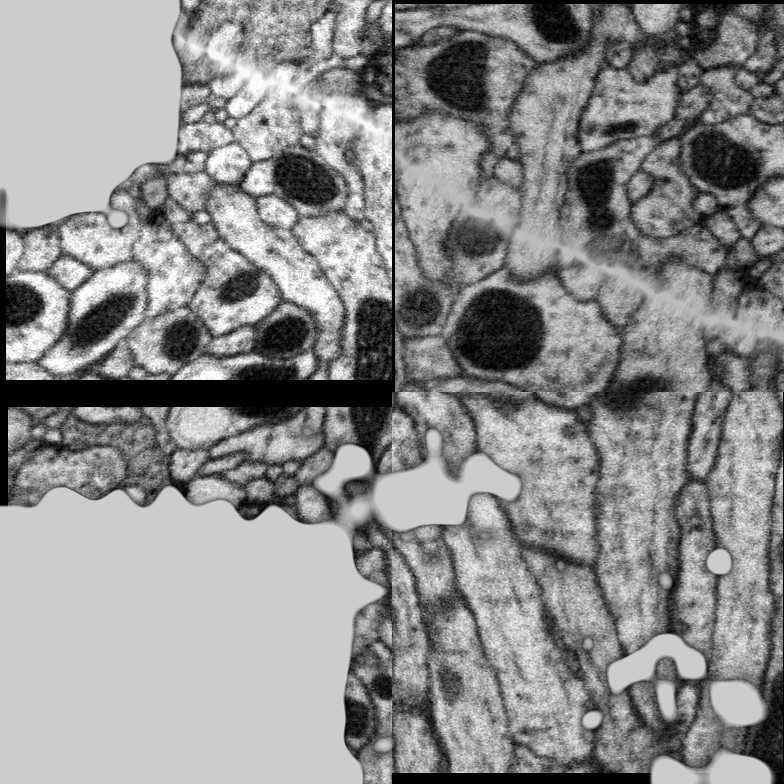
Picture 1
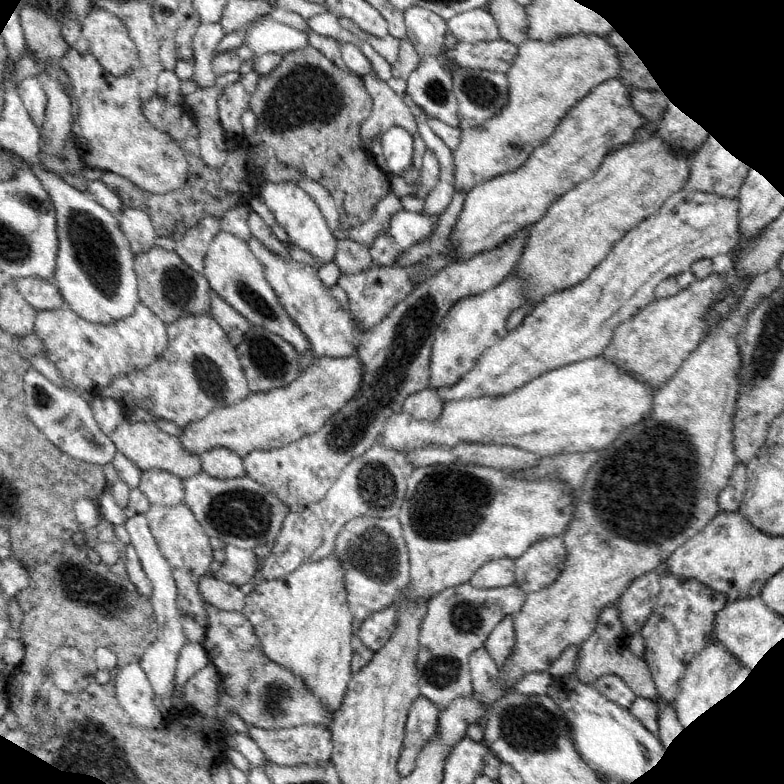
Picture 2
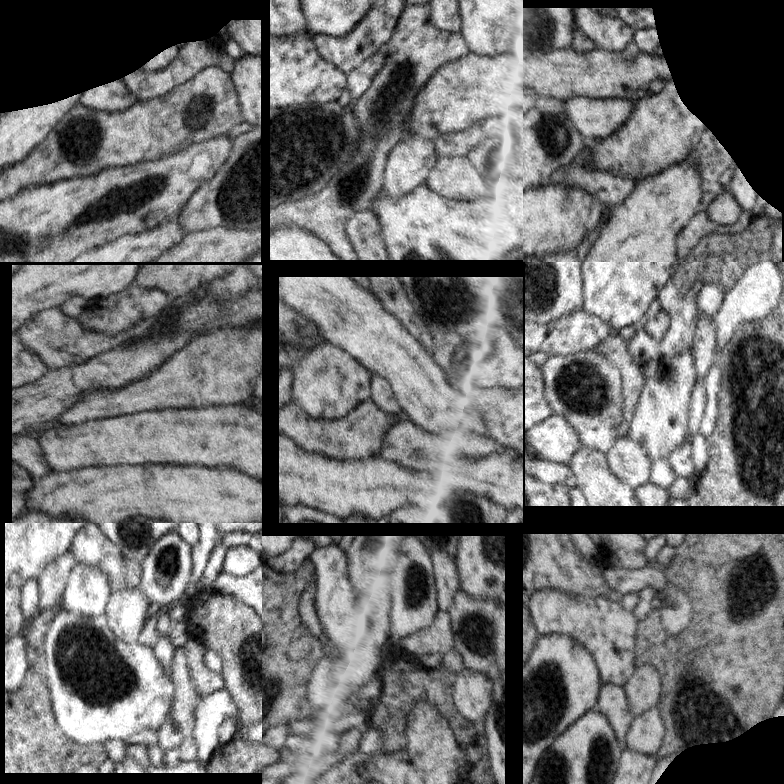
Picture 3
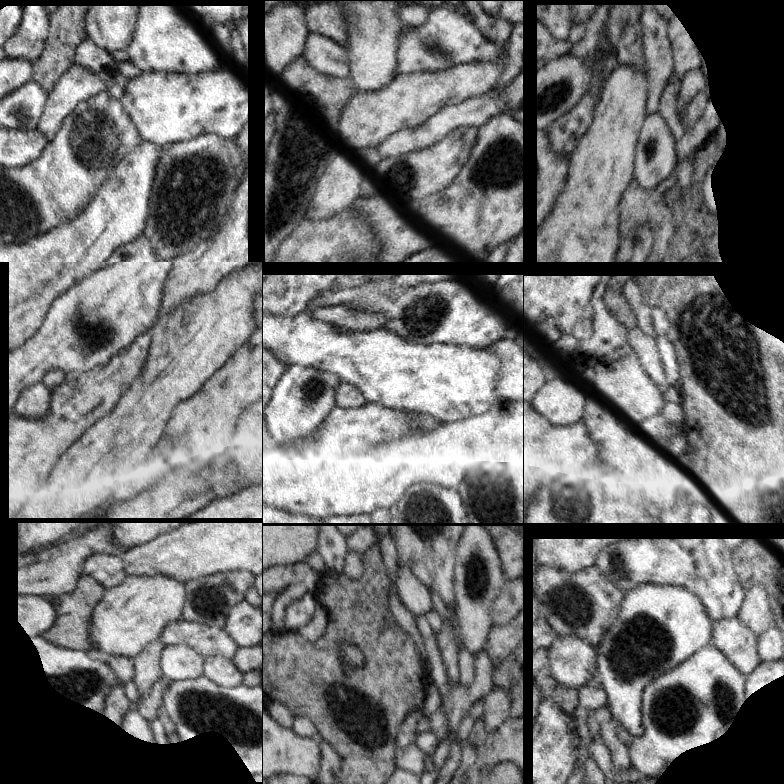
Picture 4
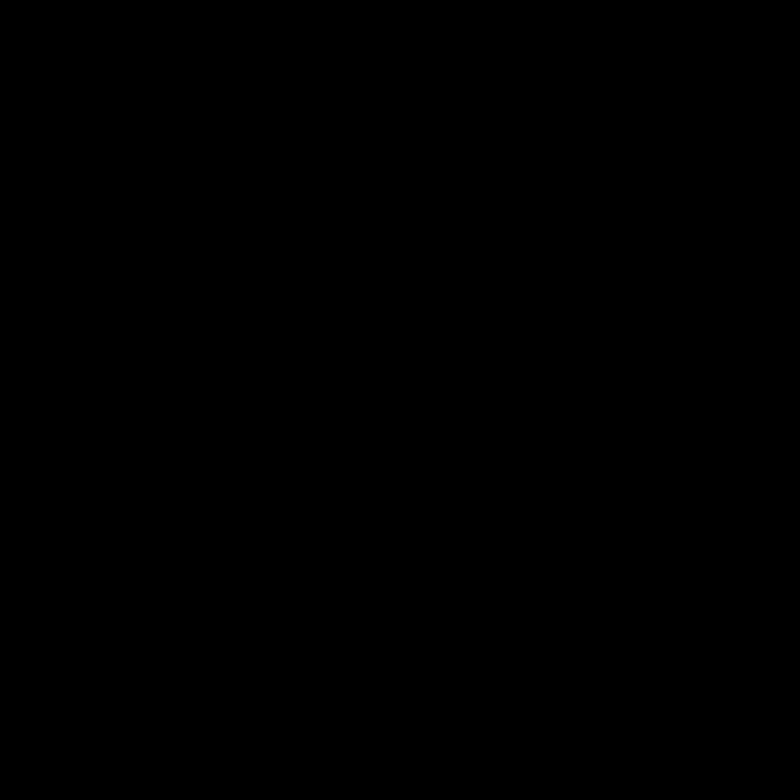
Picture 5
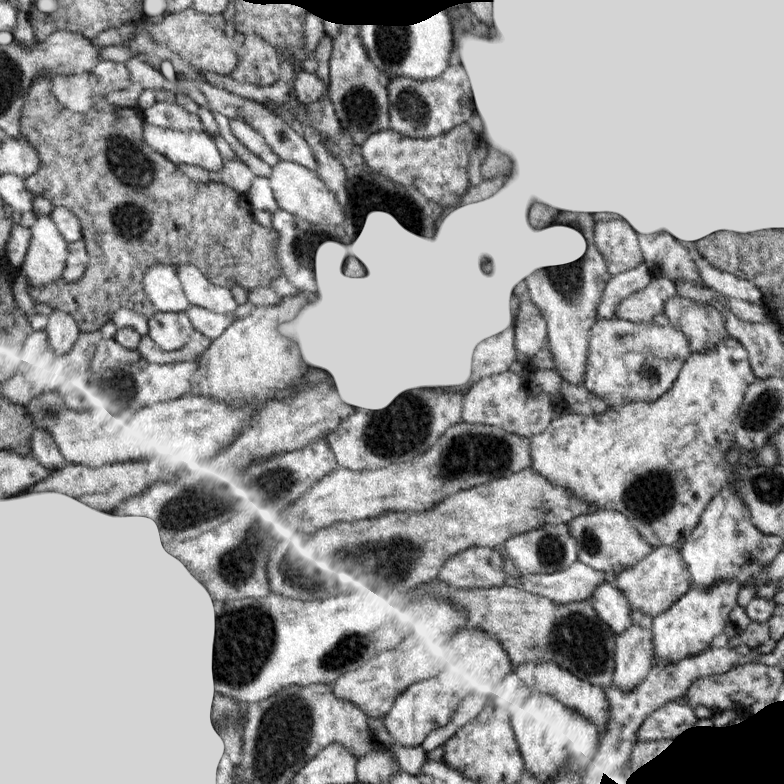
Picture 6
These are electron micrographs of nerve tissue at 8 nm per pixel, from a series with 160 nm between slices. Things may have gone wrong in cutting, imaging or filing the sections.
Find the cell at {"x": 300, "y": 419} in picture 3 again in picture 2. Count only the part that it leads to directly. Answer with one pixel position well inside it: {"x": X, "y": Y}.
{"x": 393, "y": 356}

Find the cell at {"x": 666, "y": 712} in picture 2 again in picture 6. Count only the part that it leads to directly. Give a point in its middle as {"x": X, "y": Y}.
{"x": 590, "y": 699}

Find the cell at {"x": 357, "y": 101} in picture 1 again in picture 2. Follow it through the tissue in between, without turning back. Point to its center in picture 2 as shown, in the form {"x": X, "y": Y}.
{"x": 222, "y": 594}

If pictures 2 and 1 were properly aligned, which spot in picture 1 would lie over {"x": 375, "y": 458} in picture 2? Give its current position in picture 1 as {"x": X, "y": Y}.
{"x": 406, "y": 333}

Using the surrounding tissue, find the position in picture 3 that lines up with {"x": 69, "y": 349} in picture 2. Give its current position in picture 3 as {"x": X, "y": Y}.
{"x": 622, "y": 639}

